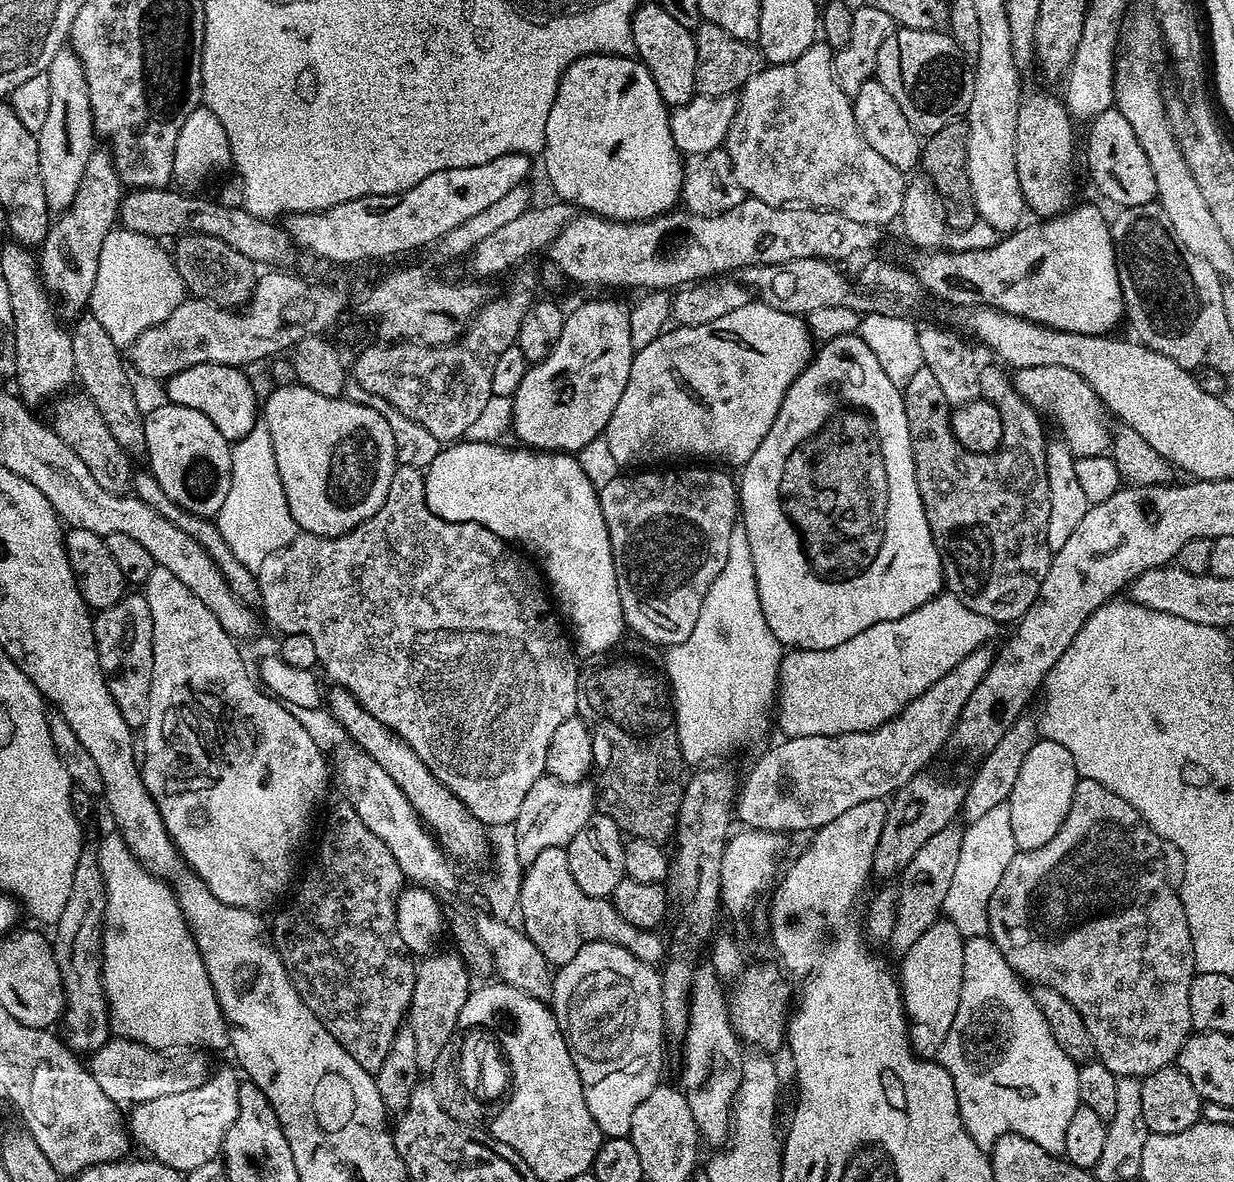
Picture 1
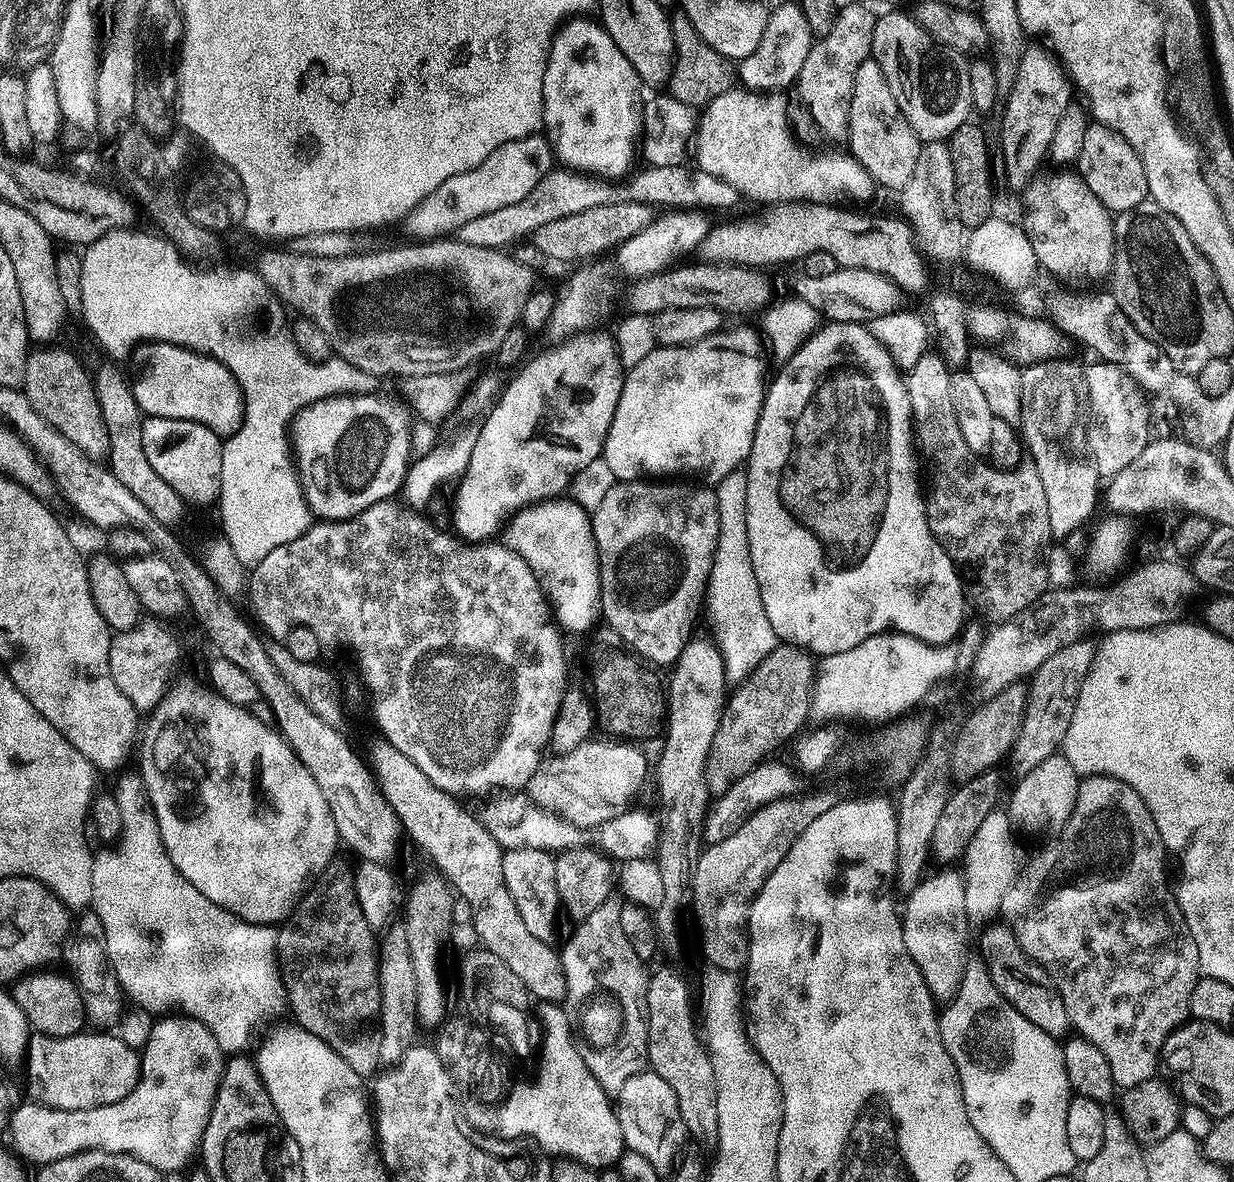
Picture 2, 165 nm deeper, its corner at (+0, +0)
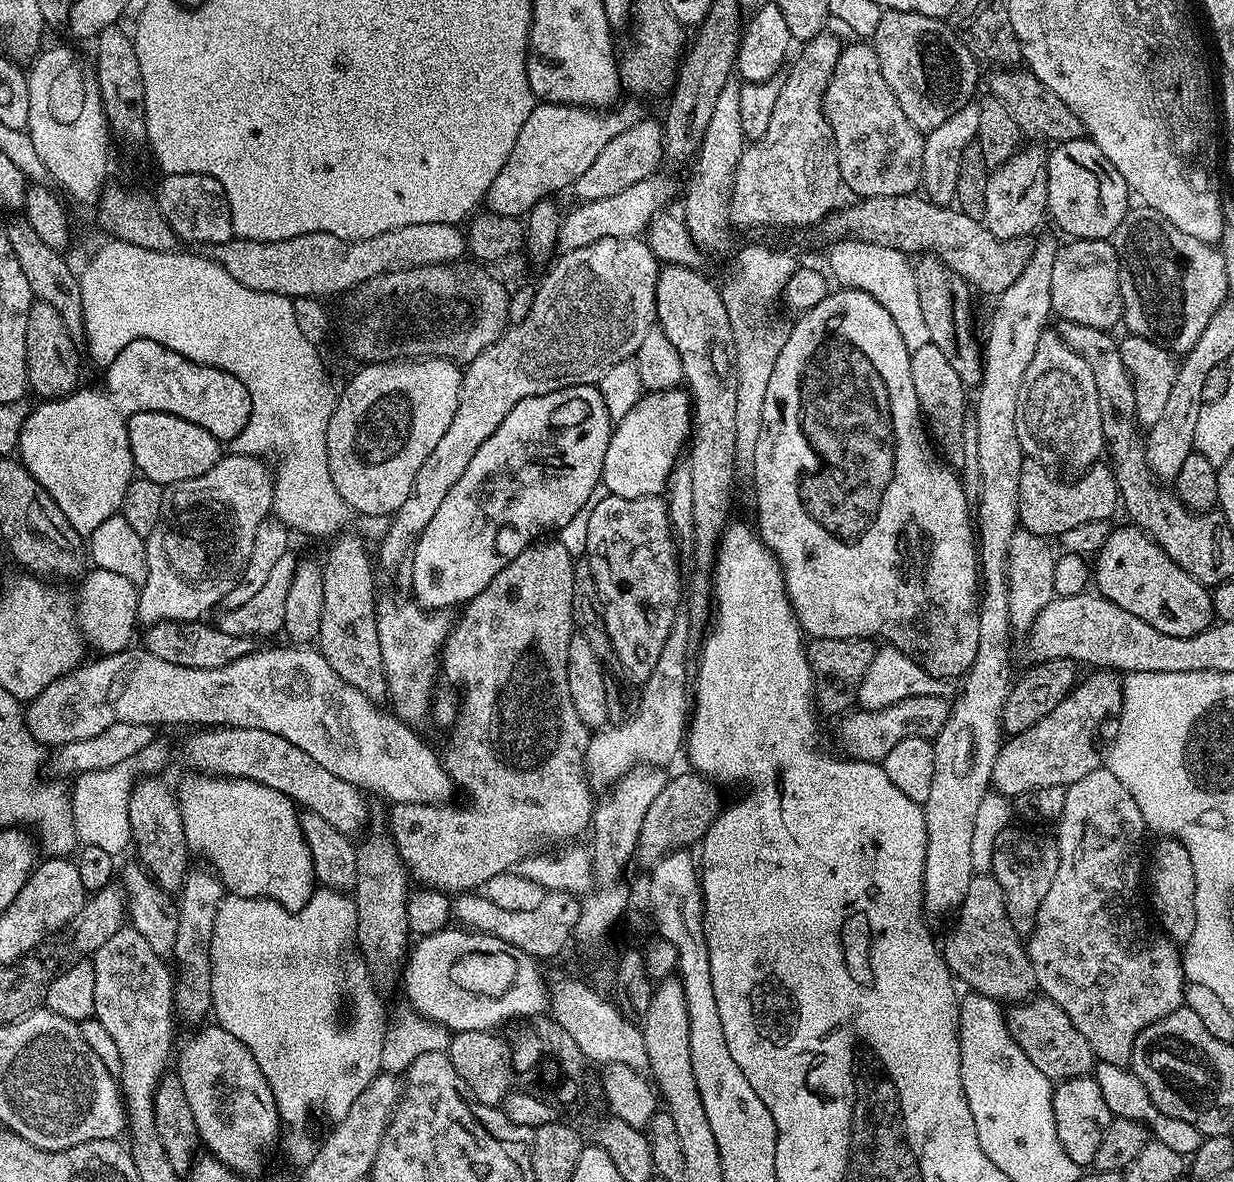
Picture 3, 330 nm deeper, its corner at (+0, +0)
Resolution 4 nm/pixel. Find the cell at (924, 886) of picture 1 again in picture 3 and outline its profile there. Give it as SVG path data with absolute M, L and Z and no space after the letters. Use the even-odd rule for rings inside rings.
M1092 670L1089 673L1067 698L1042 718L1042 722L1017 736L1008 736L1001 743L991 783L999 795L1015 798L1030 790L1042 790L1042 786L1064 788L1101 767L1102 752L1096 749L1096 735L1107 716L1115 717L1119 713L1124 701L1124 685L1115 671Z

